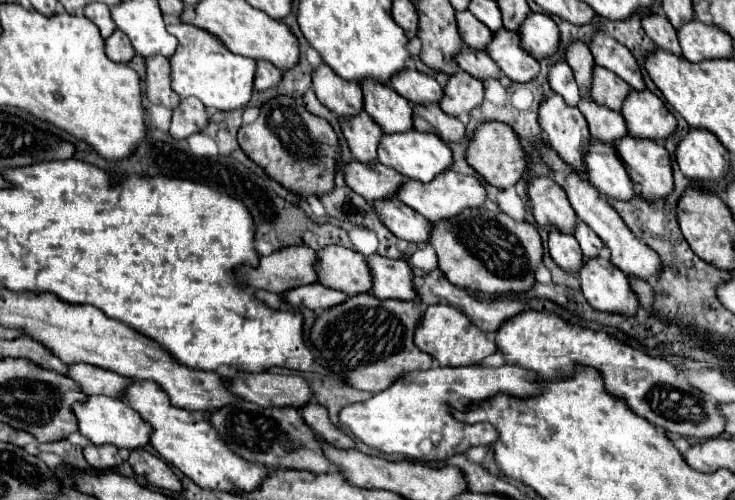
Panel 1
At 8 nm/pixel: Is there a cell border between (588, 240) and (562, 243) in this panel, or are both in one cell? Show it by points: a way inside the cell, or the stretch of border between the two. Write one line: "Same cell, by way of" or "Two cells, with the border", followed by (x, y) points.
Two cells, with the border (573, 233), (573, 236), (575, 236), (577, 242), (579, 243), (579, 246), (581, 247), (581, 252), (583, 253), (584, 259)

